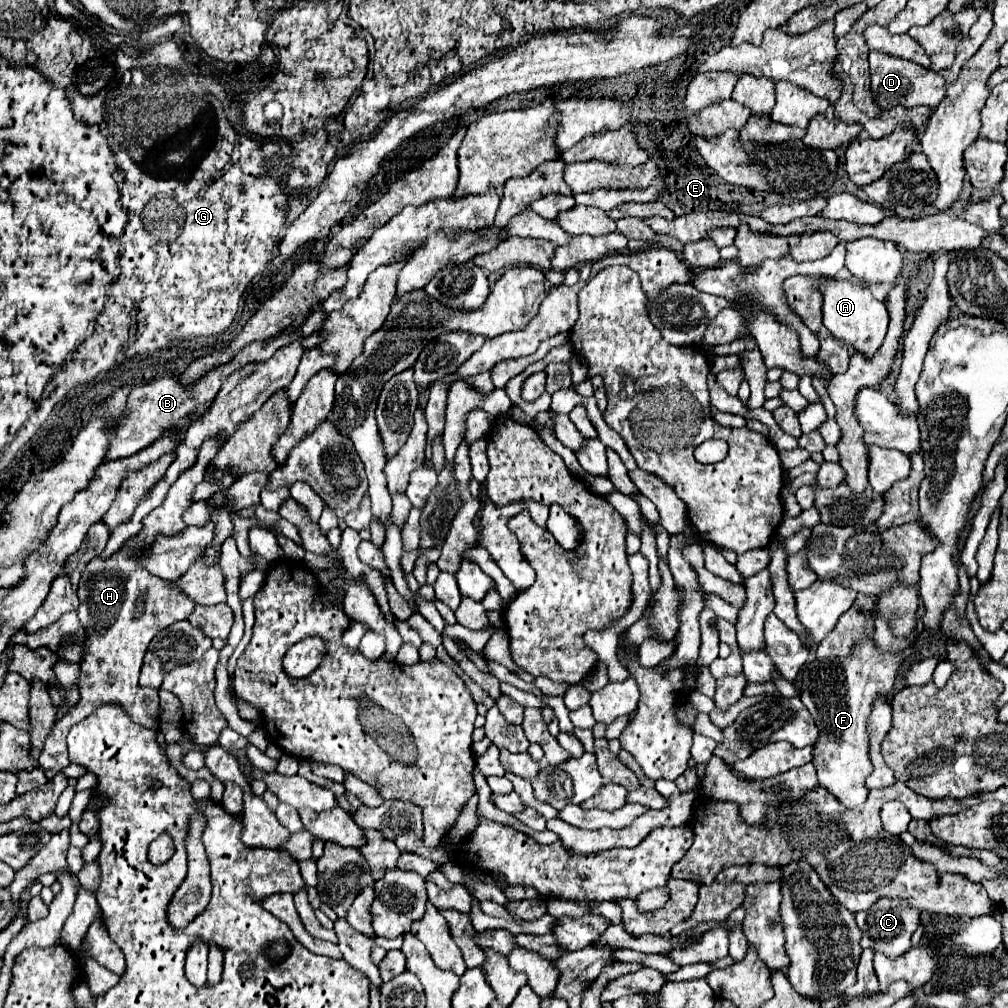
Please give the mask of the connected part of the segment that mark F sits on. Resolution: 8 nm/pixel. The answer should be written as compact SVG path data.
M861 638L851 658L815 660L807 664L801 674L801 702L807 706L819 728L819 740L813 752L819 784L847 808L863 804L869 794L865 778L873 772L867 744L867 718L871 714L871 704L877 696L891 698L897 670L913 650L915 648L911 646L901 656L895 656L891 652L879 652L873 638Z

